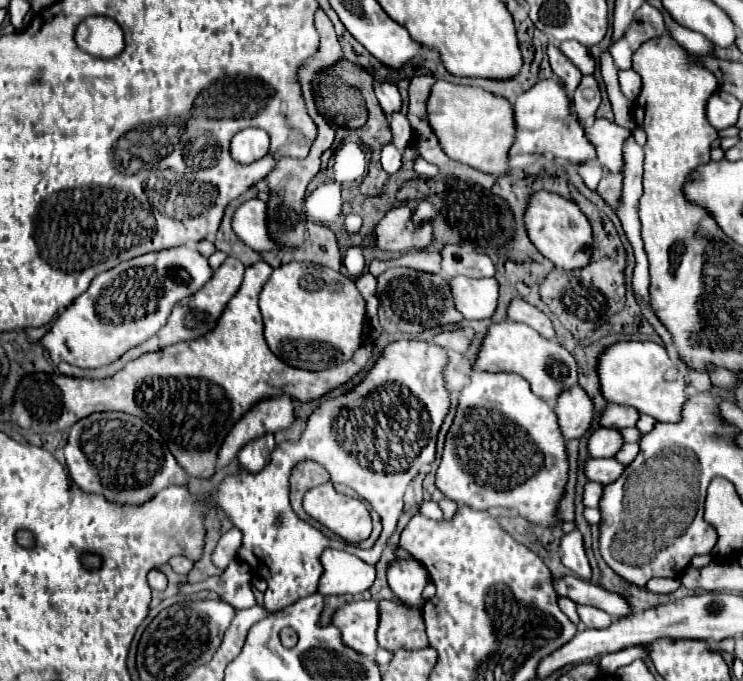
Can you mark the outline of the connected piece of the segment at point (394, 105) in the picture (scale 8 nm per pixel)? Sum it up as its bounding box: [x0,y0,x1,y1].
[374,80,402,116]

